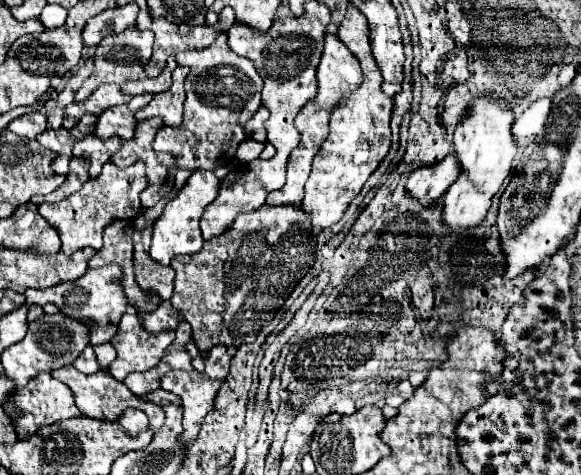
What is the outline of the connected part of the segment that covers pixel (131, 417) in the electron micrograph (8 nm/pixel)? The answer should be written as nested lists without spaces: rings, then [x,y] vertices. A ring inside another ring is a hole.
[[[135,408],[125,410],[125,430],[127,430],[131,436],[135,436],[135,434],[141,432],[141,430],[145,430],[147,426],[149,426],[149,422],[147,422],[147,416],[145,416],[143,412],[139,412],[139,410],[135,410]]]

